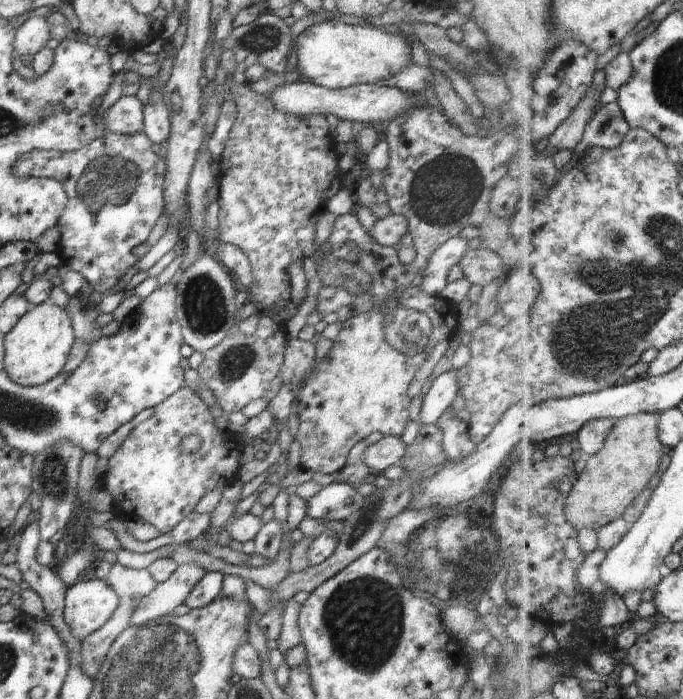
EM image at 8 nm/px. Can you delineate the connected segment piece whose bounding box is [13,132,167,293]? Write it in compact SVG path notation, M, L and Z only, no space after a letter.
M106 132L103 137L77 151L30 150L22 155L22 160L14 163L13 173L19 177L34 177L34 180L48 177L63 184L68 200L57 222L61 237L56 250L61 262L79 272L96 292L104 293L116 287L130 268L138 264L140 258L134 248L148 240L152 227L163 214L163 182L167 164L164 155L152 148L153 144L145 133L123 135Z

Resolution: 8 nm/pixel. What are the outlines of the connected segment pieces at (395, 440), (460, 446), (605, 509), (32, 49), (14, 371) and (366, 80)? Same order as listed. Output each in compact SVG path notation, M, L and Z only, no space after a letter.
M384 435L364 450L363 460L367 466L383 470L393 464L399 464L405 453L405 444L398 435Z
M457 406L448 407L434 424L442 431L442 449L453 461L466 458L476 448L476 444L469 439L467 423L456 412Z
M646 411L616 420L605 447L587 458L586 468L578 475L565 511L579 528L599 531L621 519L634 500L648 488L652 478L660 472L666 445L661 441L660 411Z
M34 17L26 20L20 28L15 30L14 53L16 57L35 55L46 47L46 42L52 38L50 30L52 24L45 17Z
M49 301L34 305L5 334L3 363L10 380L28 387L44 384L63 372L75 341L73 324L67 312Z
M340 19L324 21L306 28L293 41L295 46L297 68L304 80L329 89L373 85L414 64L411 43L380 25L349 25Z

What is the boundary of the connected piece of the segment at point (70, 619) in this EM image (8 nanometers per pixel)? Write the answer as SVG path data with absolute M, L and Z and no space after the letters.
M100 579L78 581L65 592L63 621L78 640L85 639L108 622L118 599L114 589Z

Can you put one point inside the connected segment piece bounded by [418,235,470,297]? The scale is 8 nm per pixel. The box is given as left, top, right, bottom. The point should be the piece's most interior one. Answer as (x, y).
(448, 254)

